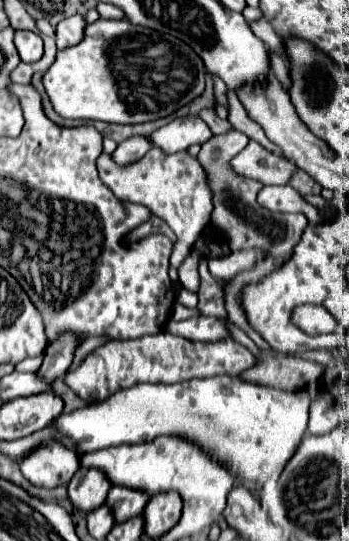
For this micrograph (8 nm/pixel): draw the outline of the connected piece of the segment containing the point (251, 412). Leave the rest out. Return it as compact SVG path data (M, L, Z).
M235 376L193 378L179 384L137 384L103 402L61 414L53 426L79 444L79 452L139 444L171 434L183 436L241 476L255 494L261 482L277 476L307 432L311 392L285 392Z

